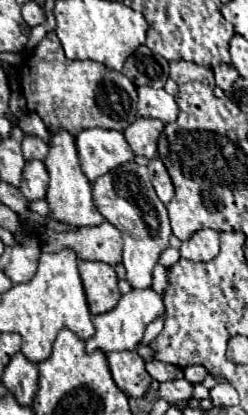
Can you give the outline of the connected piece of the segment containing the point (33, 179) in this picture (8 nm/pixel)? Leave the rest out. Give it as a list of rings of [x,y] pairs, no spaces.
[[[39,159],[25,161],[23,181],[21,181],[21,187],[19,189],[27,197],[27,201],[45,199],[47,185],[49,185],[49,173],[47,173],[43,161],[39,161]]]

